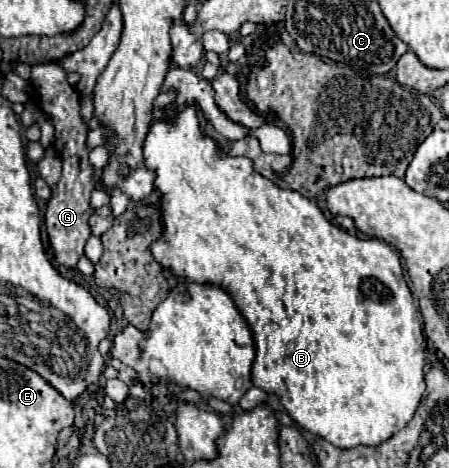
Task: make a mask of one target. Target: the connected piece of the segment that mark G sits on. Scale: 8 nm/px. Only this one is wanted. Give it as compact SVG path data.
M45 63L45 65L33 65L31 73L31 87L35 87L35 97L41 109L51 117L55 125L55 151L59 151L63 159L63 175L55 189L55 193L49 199L47 213L45 213L45 227L49 235L49 243L53 247L53 253L57 261L61 263L61 255L69 255L75 263L83 255L83 247L87 239L91 237L89 217L95 211L89 203L91 191L93 191L93 167L89 163L89 147L87 147L87 123L83 121L79 113L79 95L77 91L67 83L67 73L57 63Z

